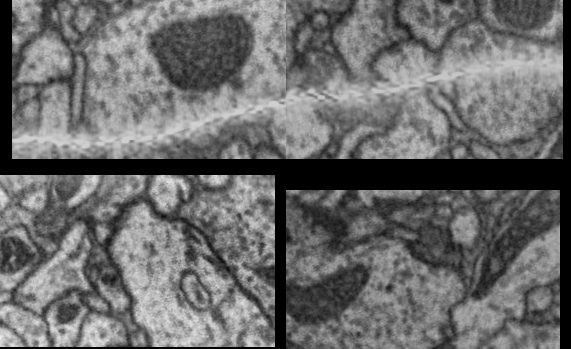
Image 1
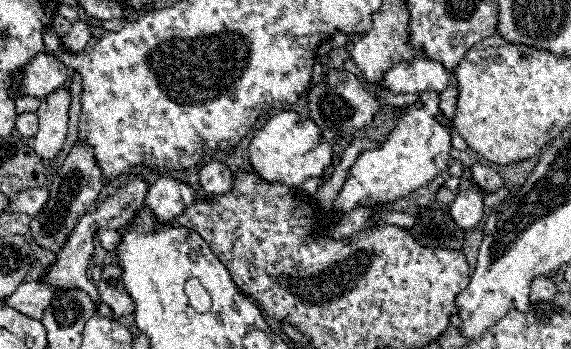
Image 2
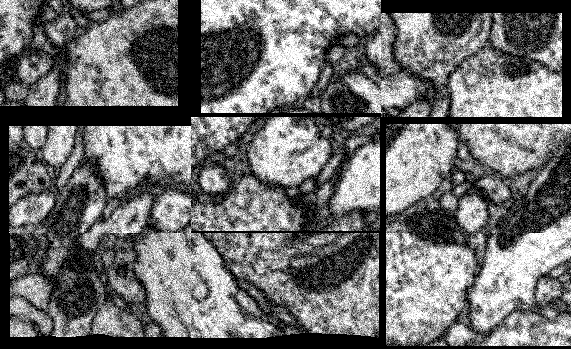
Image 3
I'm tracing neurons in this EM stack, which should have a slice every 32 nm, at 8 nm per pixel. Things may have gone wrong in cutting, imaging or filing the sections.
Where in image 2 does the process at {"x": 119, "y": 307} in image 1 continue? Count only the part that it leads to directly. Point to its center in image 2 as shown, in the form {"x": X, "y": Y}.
{"x": 111, "y": 290}

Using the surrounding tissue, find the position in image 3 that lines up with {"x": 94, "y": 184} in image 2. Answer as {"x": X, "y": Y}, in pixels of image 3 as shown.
{"x": 102, "y": 194}

